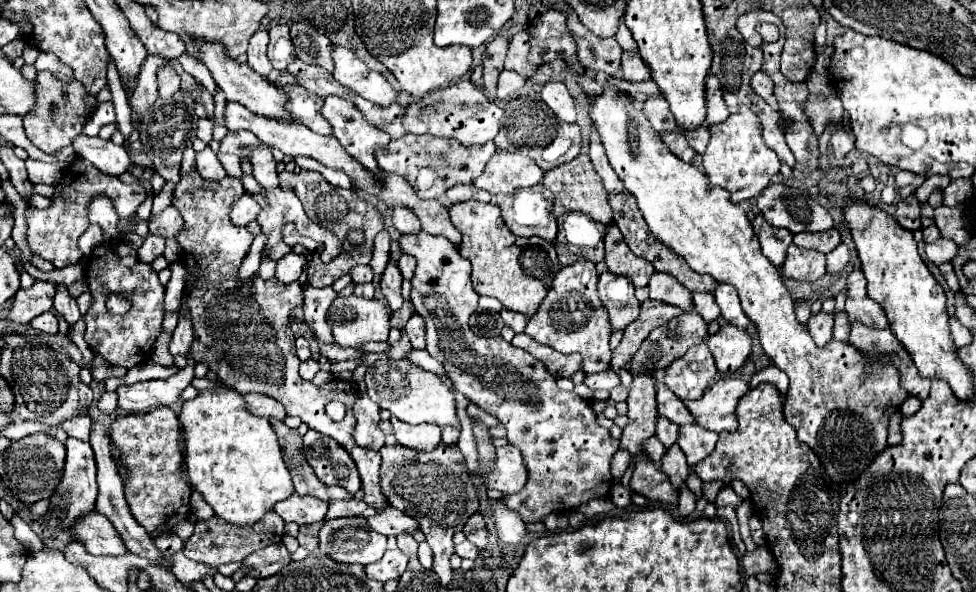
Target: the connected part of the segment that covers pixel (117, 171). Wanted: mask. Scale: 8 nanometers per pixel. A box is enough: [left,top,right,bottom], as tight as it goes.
[73,134,129,176]

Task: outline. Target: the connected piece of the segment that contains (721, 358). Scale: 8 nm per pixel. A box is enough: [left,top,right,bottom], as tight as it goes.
[707,324,751,374]

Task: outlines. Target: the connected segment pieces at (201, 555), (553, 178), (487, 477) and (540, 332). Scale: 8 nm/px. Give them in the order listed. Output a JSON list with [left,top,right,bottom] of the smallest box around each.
[[183,510,285,568],[543,154,613,224],[483,444,527,492],[525,262,611,372]]

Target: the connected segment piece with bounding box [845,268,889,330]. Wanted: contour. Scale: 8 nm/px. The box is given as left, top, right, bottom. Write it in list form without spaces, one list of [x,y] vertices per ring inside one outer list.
[[[855,268],[851,274],[849,274],[849,280],[847,280],[847,304],[845,304],[845,312],[849,316],[849,322],[861,322],[869,328],[887,328],[889,322],[887,322],[887,316],[883,312],[883,308],[873,302],[869,296],[867,296],[867,290],[865,290],[867,282],[865,282],[865,276],[861,272],[861,268]]]

